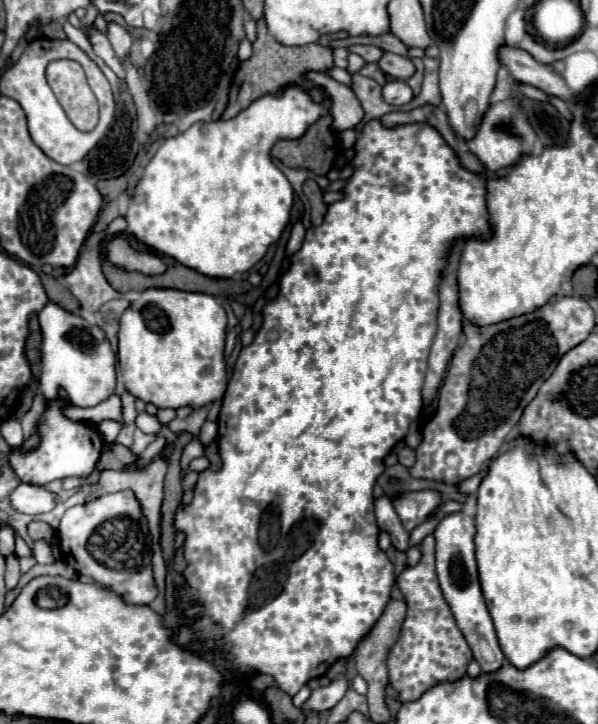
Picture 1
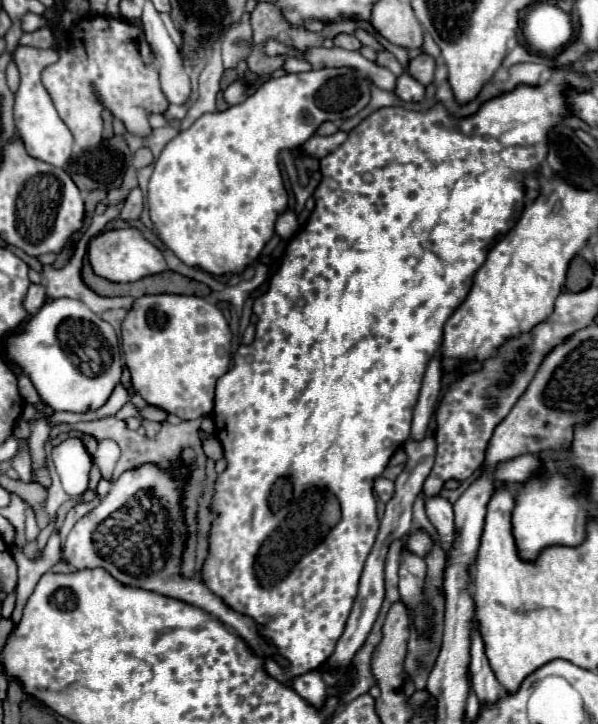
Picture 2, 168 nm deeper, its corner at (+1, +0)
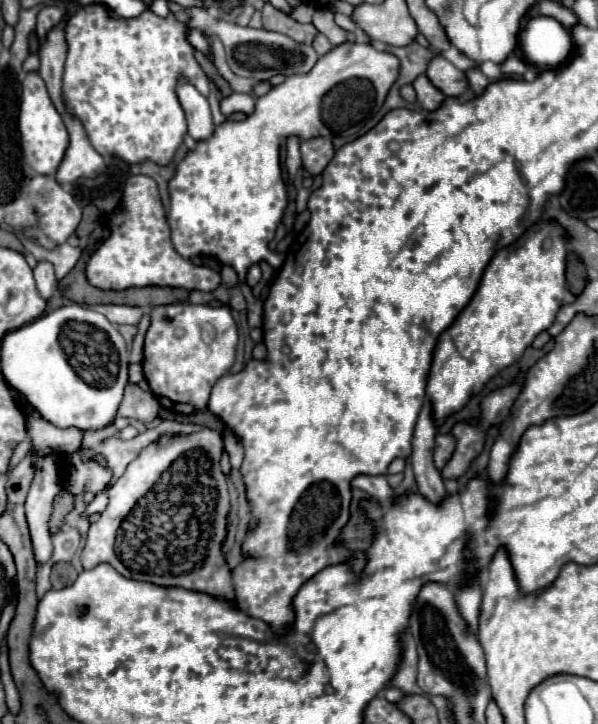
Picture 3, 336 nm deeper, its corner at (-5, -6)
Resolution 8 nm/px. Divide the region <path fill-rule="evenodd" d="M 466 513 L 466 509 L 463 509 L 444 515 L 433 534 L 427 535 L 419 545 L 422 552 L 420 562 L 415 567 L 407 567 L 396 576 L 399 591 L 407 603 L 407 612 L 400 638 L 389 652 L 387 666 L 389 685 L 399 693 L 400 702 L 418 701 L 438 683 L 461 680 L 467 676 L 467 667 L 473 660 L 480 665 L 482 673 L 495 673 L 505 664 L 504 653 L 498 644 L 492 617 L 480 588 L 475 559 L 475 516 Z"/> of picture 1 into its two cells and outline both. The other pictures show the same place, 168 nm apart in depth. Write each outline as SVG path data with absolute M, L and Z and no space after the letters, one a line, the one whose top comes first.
M466 509L457 513L448 513L440 519L434 529L435 564L440 588L446 598L448 606L454 615L462 635L466 638L471 649L473 660L480 665L482 673L495 673L505 664L504 653L498 644L498 637L486 600L480 588L477 562L475 559L475 516L466 515Z
M433 534L427 535L419 545L422 558L415 567L407 567L396 576L399 591L407 603L406 619L404 620L400 638L389 652L387 660L389 685L399 693L400 702L418 701L426 691L438 683L454 683L467 676L467 667L473 661L471 649L462 631L460 631L450 606L440 588L435 564L435 540Z

